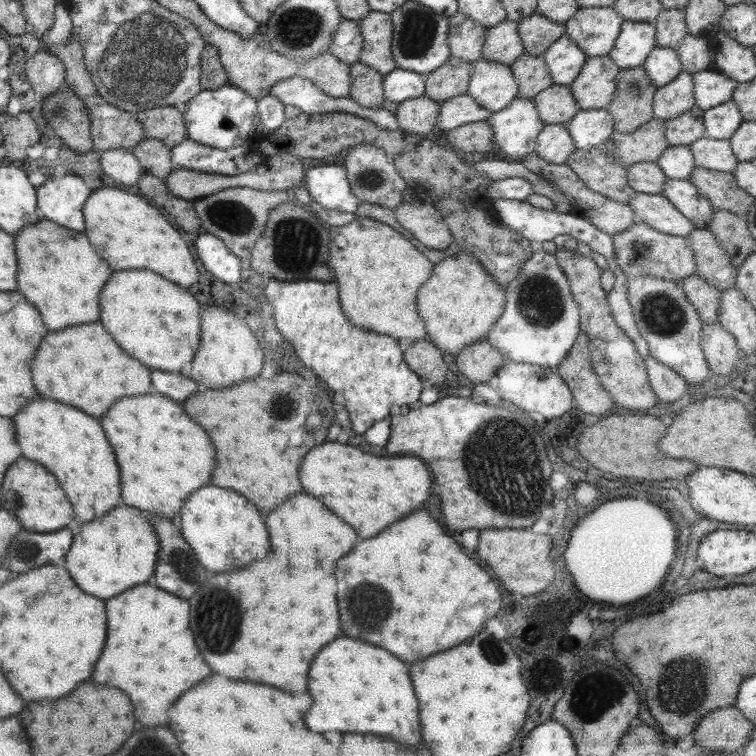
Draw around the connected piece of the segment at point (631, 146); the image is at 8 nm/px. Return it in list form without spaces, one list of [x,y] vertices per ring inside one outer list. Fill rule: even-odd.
[[[653,118],[631,133],[613,130],[611,136],[598,149],[612,163],[626,168],[635,163],[655,163],[667,147],[664,121]]]

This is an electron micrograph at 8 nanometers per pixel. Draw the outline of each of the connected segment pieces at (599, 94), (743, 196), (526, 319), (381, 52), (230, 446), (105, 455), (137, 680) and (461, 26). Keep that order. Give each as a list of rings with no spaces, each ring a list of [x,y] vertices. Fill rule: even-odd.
[[[607,55],[586,57],[575,80],[568,85],[581,110],[603,109],[615,91],[619,68]]]
[[[695,166],[687,179],[715,210],[719,209],[744,217],[753,204],[754,198],[739,188],[733,173]]]
[[[534,248],[532,255],[520,268],[518,276],[503,287],[505,295],[503,313],[495,321],[485,340],[509,360],[555,370],[557,365],[565,359],[580,333],[580,311],[570,294],[567,279],[559,269],[554,255]]]
[[[369,10],[358,22],[362,47],[358,62],[384,76],[396,69],[391,54],[392,20],[389,13]]]
[[[287,372],[274,374],[269,380],[243,380],[223,390],[200,388],[187,397],[183,408],[213,442],[217,466],[211,474],[211,484],[239,492],[255,504],[261,516],[267,516],[287,496],[301,492],[297,480],[299,462],[313,446],[325,442],[329,424],[303,424],[315,414],[319,414],[315,422],[323,416],[333,416],[333,408],[323,390],[311,388],[301,376]]]
[[[39,397],[23,406],[13,420],[15,432],[19,432],[21,456],[39,462],[57,478],[73,506],[75,520],[79,522],[75,526],[91,522],[121,504],[119,469],[98,419],[55,400]]]
[[[148,582],[134,586],[109,598],[105,602],[105,612],[107,612],[107,640],[105,640],[105,646],[101,651],[101,656],[99,656],[99,660],[95,662],[95,668],[93,668],[93,682],[102,686],[113,686],[123,690],[129,696],[131,704],[133,704],[135,720],[139,724],[143,724],[143,726],[163,726],[163,724],[167,724],[167,710],[171,708],[171,704],[183,692],[187,692],[187,688],[193,688],[199,680],[203,680],[209,674],[209,668],[205,666],[203,658],[199,656],[199,652],[195,648],[195,642],[193,642],[193,634],[189,630],[189,608],[187,608],[187,602],[185,600],[179,600],[179,598],[167,594],[167,592],[161,592],[161,589],[155,587],[152,582]]]
[[[463,13],[448,16],[447,44],[451,57],[472,63],[481,58],[486,28]]]

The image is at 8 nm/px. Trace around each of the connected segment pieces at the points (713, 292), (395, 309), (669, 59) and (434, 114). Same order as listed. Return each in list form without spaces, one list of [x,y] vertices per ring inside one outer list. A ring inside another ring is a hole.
[[[696,274],[687,276],[678,283],[683,289],[686,300],[693,305],[702,323],[718,322],[720,291],[705,283]]]
[[[355,216],[349,223],[327,226],[329,260],[339,286],[339,302],[351,324],[391,338],[415,341],[426,338],[423,321],[415,310],[417,288],[431,277],[429,260],[393,228]]]
[[[653,47],[649,51],[642,68],[656,88],[671,83],[682,71],[676,51],[659,47]]]
[[[425,96],[400,102],[394,112],[398,128],[424,137],[427,132],[437,129],[438,114],[439,104]]]

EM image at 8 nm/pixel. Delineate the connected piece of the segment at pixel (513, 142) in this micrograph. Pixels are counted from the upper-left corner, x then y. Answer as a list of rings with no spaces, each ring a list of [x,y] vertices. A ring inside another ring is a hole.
[[[515,97],[509,104],[486,119],[493,132],[499,155],[521,163],[535,150],[536,136],[544,127],[530,99]]]

